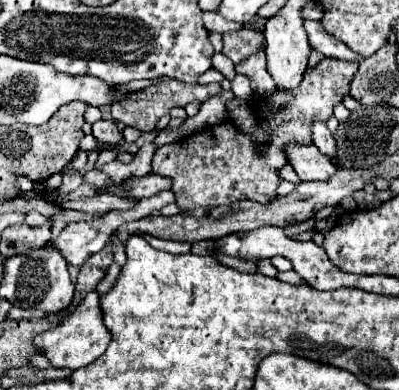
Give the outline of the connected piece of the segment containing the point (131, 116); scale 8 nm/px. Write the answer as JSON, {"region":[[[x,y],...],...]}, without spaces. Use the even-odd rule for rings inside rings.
{"region":[[[158,77],[154,85],[148,85],[144,89],[132,91],[132,93],[126,95],[126,99],[114,101],[112,103],[112,117],[114,117],[114,121],[120,121],[120,123],[130,125],[130,127],[136,127],[140,131],[152,131],[156,127],[158,119],[162,115],[166,115],[170,109],[186,107],[192,101],[204,103],[206,99],[216,95],[218,91],[220,91],[220,83],[200,85],[200,83],[184,83],[184,81],[178,81],[178,79],[170,79],[170,77]]]}

